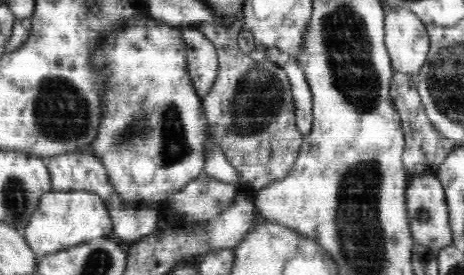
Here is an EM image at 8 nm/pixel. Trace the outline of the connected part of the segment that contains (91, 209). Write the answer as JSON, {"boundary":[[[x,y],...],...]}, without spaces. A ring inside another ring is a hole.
{"boundary":[[[51,190],[50,192],[46,192],[46,194],[40,198],[36,212],[32,214],[22,233],[30,248],[32,248],[32,251],[38,258],[42,258],[45,255],[54,254],[60,252],[60,250],[66,250],[72,248],[72,246],[78,246],[78,244],[84,244],[83,242],[88,242],[95,238],[109,237],[112,231],[113,224],[108,209],[106,208],[105,202],[97,195],[97,193],[90,193],[82,190]]]}

